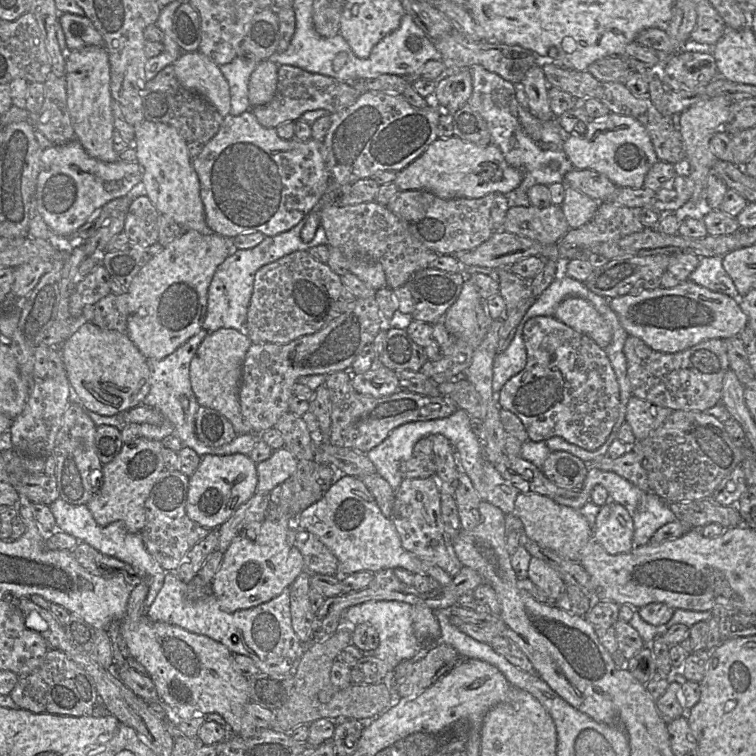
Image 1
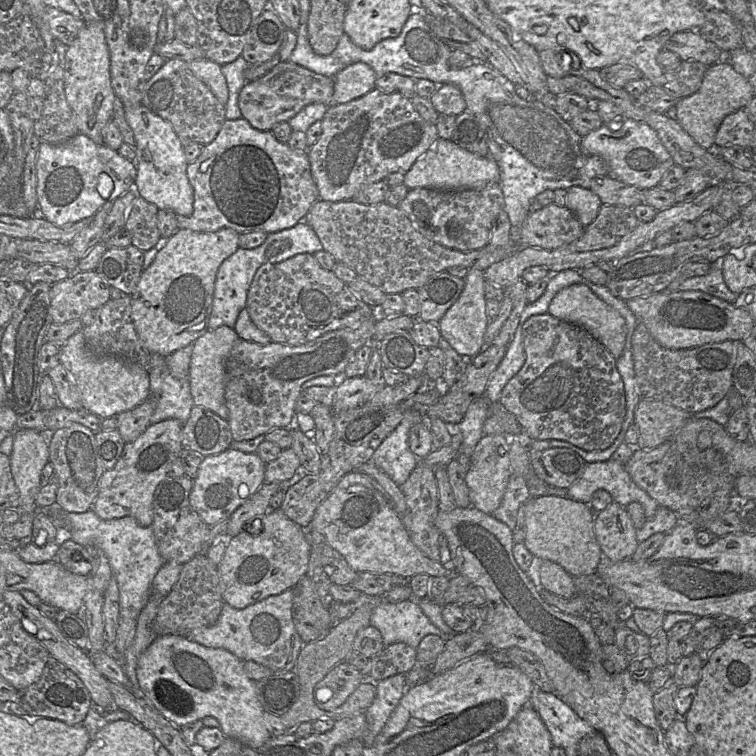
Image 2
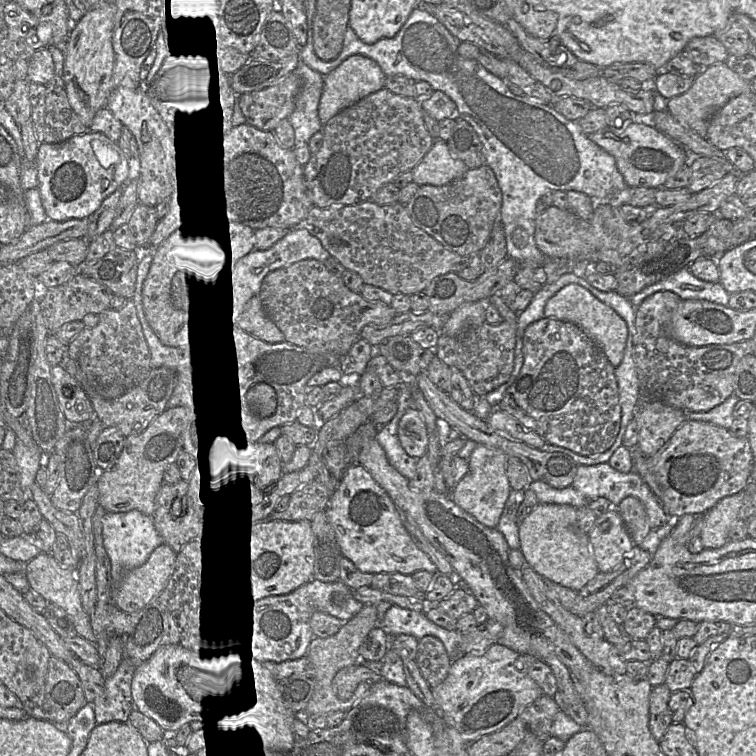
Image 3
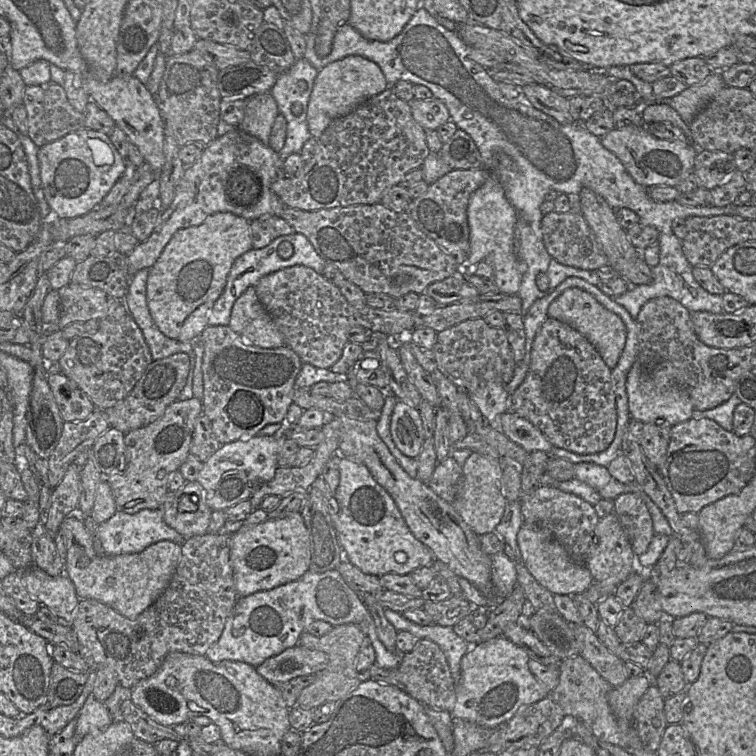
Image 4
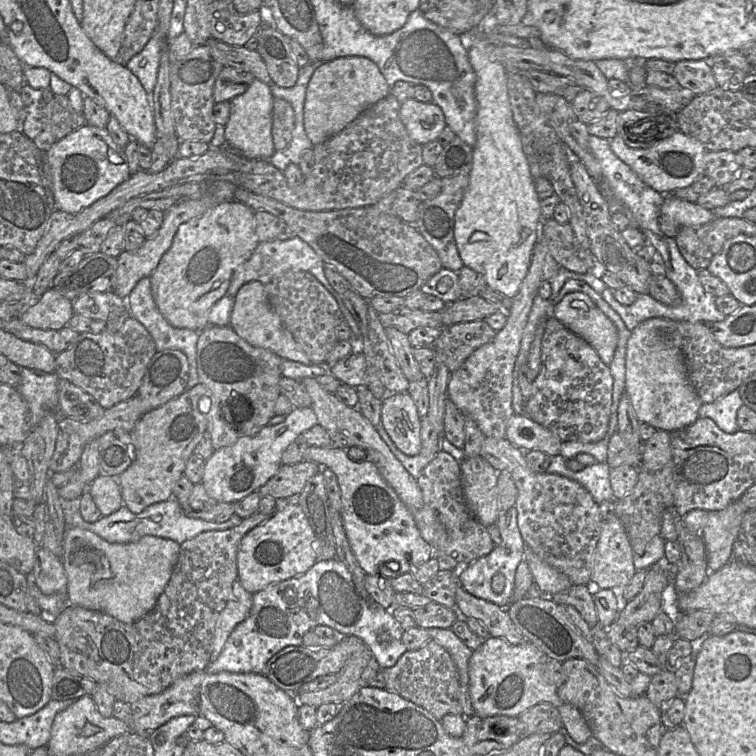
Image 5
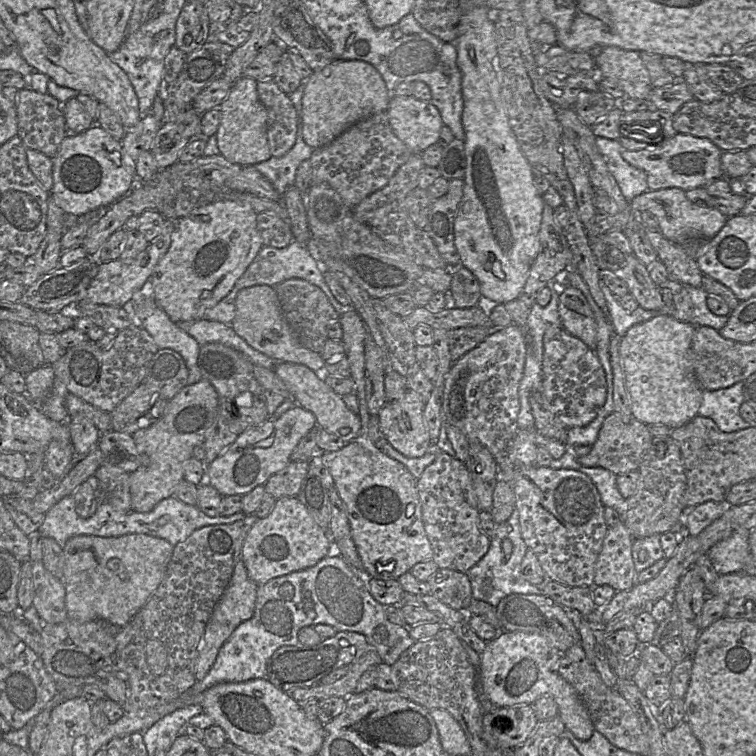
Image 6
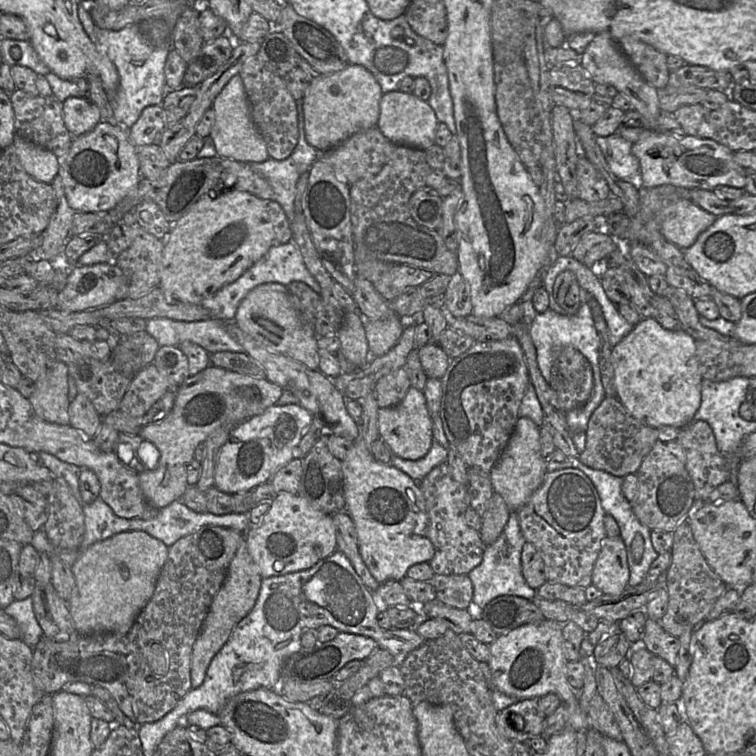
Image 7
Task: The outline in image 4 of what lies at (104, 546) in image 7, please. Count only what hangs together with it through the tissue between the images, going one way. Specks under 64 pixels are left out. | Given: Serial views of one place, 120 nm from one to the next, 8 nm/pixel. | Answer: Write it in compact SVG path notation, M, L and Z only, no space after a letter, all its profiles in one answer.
M66 517L60 531L67 548L64 573L73 582L80 600L100 601L128 619L136 619L161 596L178 566L181 544L169 540L154 543L134 554L97 555L83 521Z

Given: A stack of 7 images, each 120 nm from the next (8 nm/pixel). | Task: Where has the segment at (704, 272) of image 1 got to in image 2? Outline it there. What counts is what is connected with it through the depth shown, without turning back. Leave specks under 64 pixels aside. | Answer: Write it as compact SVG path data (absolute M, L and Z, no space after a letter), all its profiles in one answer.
M720 262L712 263L708 274L686 279L680 284L678 291L701 291L731 304L738 296L726 285Z

